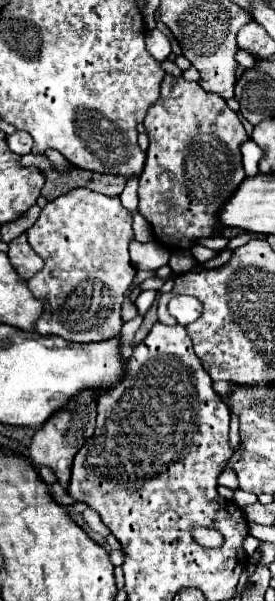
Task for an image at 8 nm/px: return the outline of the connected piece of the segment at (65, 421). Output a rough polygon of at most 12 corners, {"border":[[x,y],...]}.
{"border":[[83,392],[33,436],[29,456],[67,488],[79,448],[93,436]]}

